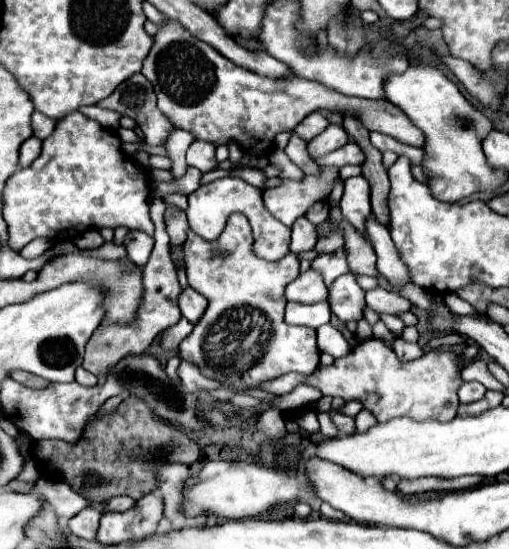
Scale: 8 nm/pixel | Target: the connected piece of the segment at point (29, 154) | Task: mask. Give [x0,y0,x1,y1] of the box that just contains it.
[18,136,42,168]

